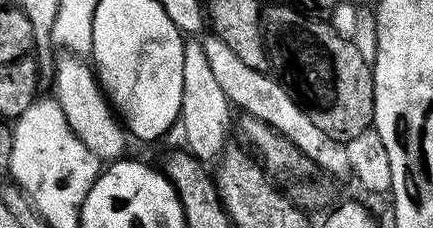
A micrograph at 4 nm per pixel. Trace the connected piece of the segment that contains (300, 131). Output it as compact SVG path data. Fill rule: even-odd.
M207 35L201 38L201 42L204 55L208 55L208 67L212 67L212 72L216 75L216 83L220 83L231 106L238 108L239 105L245 116L255 117L257 121L270 126L303 157L314 162L323 174L331 173L334 177L342 177L350 173L345 144L341 141L333 141L331 137L324 135L324 131L320 131L320 127L316 127L316 123L308 119L306 110L301 104L291 94L291 98L286 94L289 93L287 86L279 83L273 76L265 77L267 74L261 69L248 67L248 63L243 63L236 56L236 51L232 51L232 47L228 47L228 43L224 43L220 38Z

